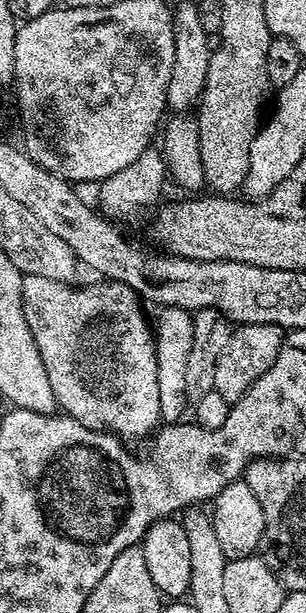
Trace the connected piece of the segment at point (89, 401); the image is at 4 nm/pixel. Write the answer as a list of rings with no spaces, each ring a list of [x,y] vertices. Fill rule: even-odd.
[[[23,274],[21,289],[26,323],[34,335],[38,355],[42,355],[46,375],[50,375],[50,387],[54,387],[57,406],[67,416],[91,429],[114,433],[121,439],[155,434],[162,420],[153,326],[144,314],[145,306],[139,294],[117,281],[104,279],[99,283],[101,285],[75,289],[75,284],[46,279],[46,275]]]

